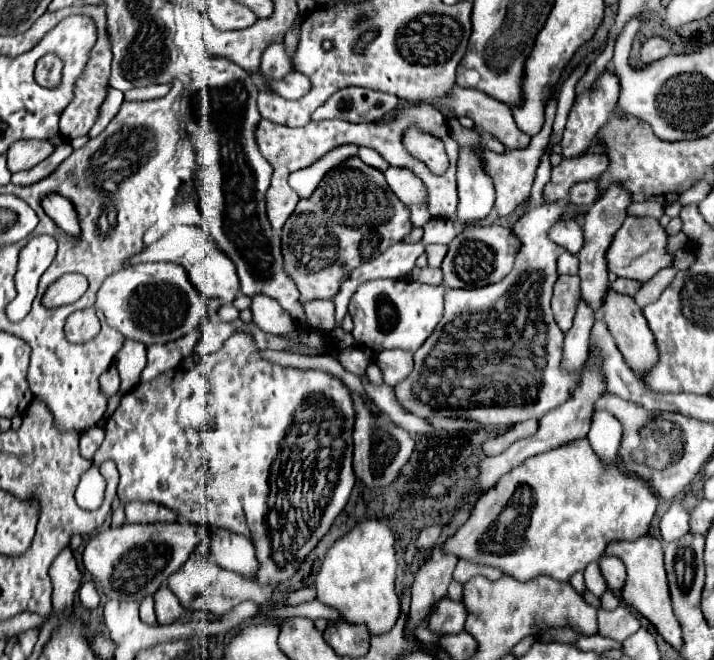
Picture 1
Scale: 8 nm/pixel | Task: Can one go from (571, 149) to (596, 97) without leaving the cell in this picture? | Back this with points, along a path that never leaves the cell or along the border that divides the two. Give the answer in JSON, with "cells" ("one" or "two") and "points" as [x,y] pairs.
{"cells":"one","points":[[596,122]]}

